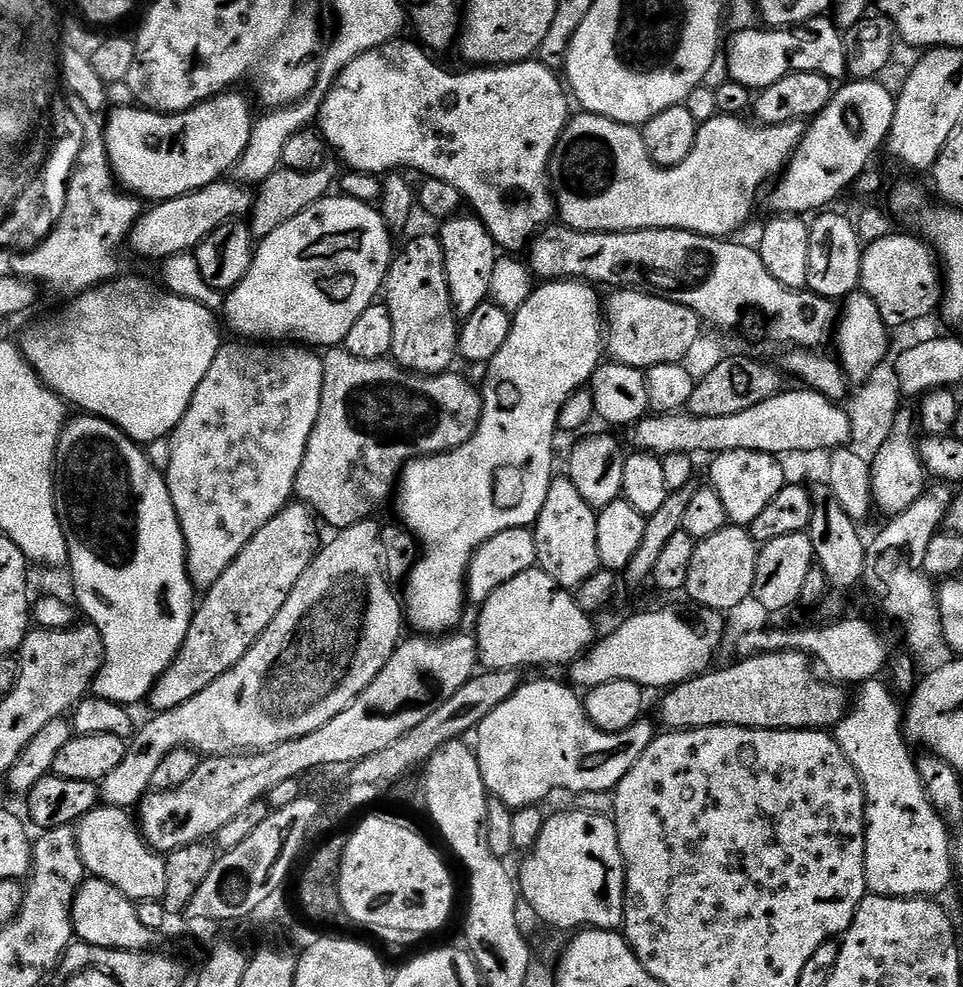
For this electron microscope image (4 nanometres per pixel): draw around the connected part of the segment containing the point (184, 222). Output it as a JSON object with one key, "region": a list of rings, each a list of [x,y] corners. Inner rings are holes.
{"region":[[[228,182],[208,184],[206,187],[194,190],[185,196],[153,203],[149,207],[152,208],[149,212],[148,209],[141,211],[140,217],[136,219],[136,224],[132,227],[132,232],[126,241],[127,247],[129,249],[132,247],[132,252],[136,256],[142,256],[146,260],[163,262],[166,258],[170,258],[174,254],[192,252],[211,232],[218,230],[218,226],[233,223],[237,218],[247,217],[252,211],[253,193],[239,182],[231,182],[232,184],[224,183]]]}

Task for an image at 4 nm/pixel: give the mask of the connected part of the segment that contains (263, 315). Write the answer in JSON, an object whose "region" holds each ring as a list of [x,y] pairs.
{"region":[[[329,194],[259,241],[246,278],[227,293],[222,316],[240,335],[237,337],[252,342],[299,342],[320,350],[343,345],[350,326],[354,326],[362,310],[374,303],[379,297],[376,295],[381,295],[388,267],[394,259],[392,240],[393,233],[388,231],[386,222],[372,204],[363,204],[343,194]]]}

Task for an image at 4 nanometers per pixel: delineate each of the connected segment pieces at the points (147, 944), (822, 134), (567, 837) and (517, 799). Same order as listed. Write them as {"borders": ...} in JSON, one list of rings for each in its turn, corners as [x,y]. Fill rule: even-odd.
{"borders":[[[[95,878],[85,879],[72,903],[72,931],[81,944],[113,948],[114,950],[134,950],[143,952],[151,949],[158,939],[157,933],[150,930],[138,918],[136,904],[127,900],[110,882]]],[[[852,80],[845,88],[837,87],[832,100],[807,125],[798,150],[788,167],[775,181],[772,204],[775,211],[789,216],[819,213],[827,209],[847,188],[851,189],[863,172],[869,171],[872,155],[885,147],[888,131],[894,122],[896,96],[875,80]]],[[[569,810],[569,812],[560,812],[557,816],[549,815],[542,826],[542,834],[538,834],[538,842],[527,853],[524,865],[518,872],[518,892],[522,900],[529,903],[534,908],[534,913],[541,925],[549,924],[552,930],[583,930],[585,928],[603,928],[605,930],[616,930],[624,923],[624,859],[622,850],[618,846],[618,834],[616,833],[615,823],[607,815],[599,816],[593,812],[578,812]]],[[[532,680],[521,683],[520,688],[506,702],[502,702],[474,730],[474,751],[482,770],[484,785],[495,799],[510,809],[539,805],[555,788],[565,788],[571,794],[582,792],[612,792],[616,785],[642,758],[645,750],[658,735],[658,728],[648,718],[635,720],[626,730],[603,732],[590,722],[584,709],[583,699],[575,687],[556,680]]]]}

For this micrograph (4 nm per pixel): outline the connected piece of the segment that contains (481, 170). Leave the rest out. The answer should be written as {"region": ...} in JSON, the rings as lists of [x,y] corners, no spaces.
{"region":[[[397,38],[388,44],[372,48],[368,52],[358,54],[353,60],[343,65],[345,68],[341,70],[336,85],[328,93],[323,93],[320,101],[318,131],[324,137],[325,145],[331,151],[333,148],[340,155],[345,169],[353,172],[365,172],[371,176],[383,177],[385,174],[392,174],[397,170],[408,170],[404,168],[412,167],[414,171],[421,172],[419,174],[421,177],[450,182],[450,186],[454,186],[454,190],[458,190],[458,194],[466,201],[467,207],[469,204],[472,207],[469,209],[488,227],[488,232],[494,238],[497,249],[508,254],[523,253],[531,245],[537,232],[541,228],[548,227],[554,220],[554,201],[548,178],[548,163],[552,160],[554,146],[570,119],[570,111],[568,112],[570,96],[561,77],[559,80],[553,69],[547,68],[536,58],[503,66],[472,66],[467,69],[469,72],[447,72],[431,60],[432,56],[419,43],[411,44],[410,41],[404,39]]]}

